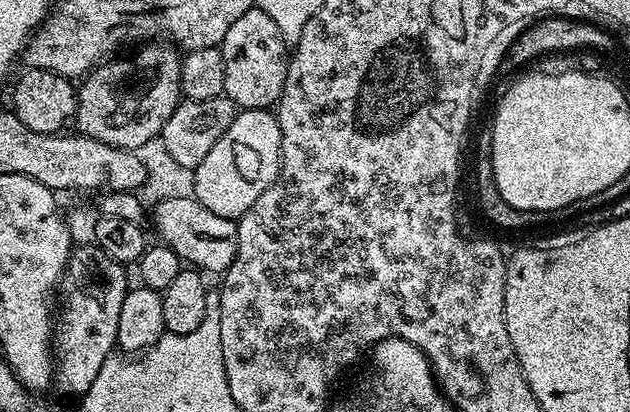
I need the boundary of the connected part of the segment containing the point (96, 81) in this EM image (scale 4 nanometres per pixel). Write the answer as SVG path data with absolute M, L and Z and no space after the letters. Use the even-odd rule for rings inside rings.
M147 44L138 50L141 51L132 58L104 62L78 83L78 133L133 151L147 140L162 135L165 120L173 116L181 101L183 60L180 51L171 44Z

